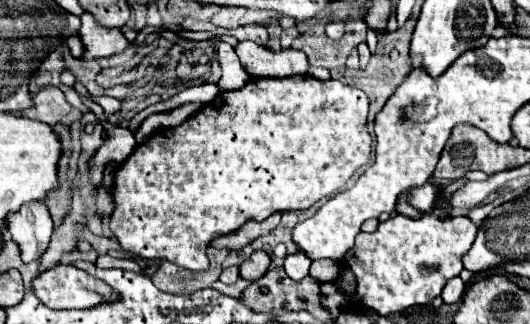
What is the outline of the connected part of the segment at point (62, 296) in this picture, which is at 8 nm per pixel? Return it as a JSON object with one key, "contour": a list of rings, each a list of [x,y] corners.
{"contour":[[[58,264],[50,270],[40,272],[32,280],[32,290],[48,308],[92,308],[92,306],[98,306],[102,302],[110,302],[116,298],[116,292],[102,280],[86,274],[84,270],[76,266],[64,266],[64,264]]]}

